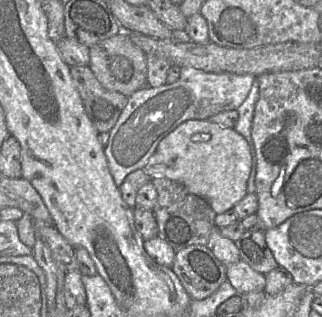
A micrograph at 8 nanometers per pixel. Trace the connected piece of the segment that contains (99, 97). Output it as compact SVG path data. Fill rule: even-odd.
M72 66L70 74L94 127L98 133L109 133L125 108L128 97L104 88L89 66Z

